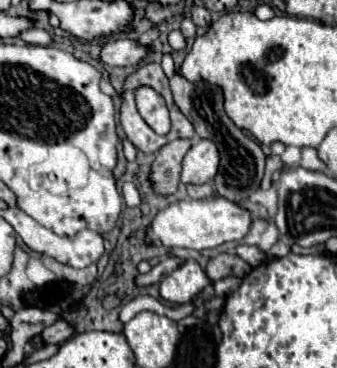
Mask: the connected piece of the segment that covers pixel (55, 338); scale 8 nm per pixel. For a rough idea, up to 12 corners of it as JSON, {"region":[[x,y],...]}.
{"region":[[66,320],[44,328],[46,344],[62,344],[76,332]]}

